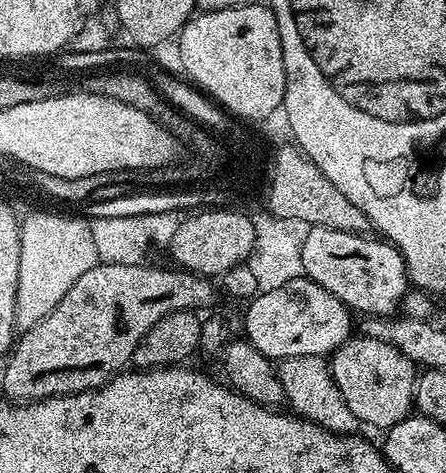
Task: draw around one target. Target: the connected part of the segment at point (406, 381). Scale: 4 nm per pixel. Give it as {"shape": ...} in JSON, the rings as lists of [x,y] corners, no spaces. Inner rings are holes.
{"shape":[[[353,336],[332,353],[330,365],[334,384],[342,392],[347,407],[365,427],[377,426],[380,432],[386,432],[413,413],[418,367],[398,352],[398,348],[382,344],[382,340]]]}

